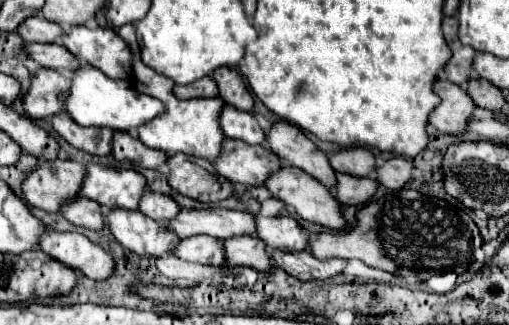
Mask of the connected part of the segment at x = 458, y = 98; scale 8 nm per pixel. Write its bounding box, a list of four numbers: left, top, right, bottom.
[429,79,475,133]

